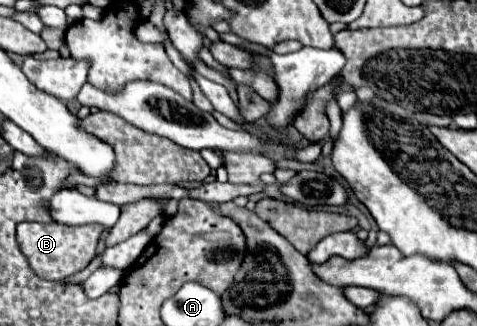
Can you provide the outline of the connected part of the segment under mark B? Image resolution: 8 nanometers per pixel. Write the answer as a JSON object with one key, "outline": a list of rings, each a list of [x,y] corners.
{"outline":[[[20,222],[16,228],[16,242],[26,256],[30,268],[36,276],[48,278],[66,278],[90,264],[96,256],[96,244],[102,226],[64,226],[64,224],[38,224],[38,222]]]}

